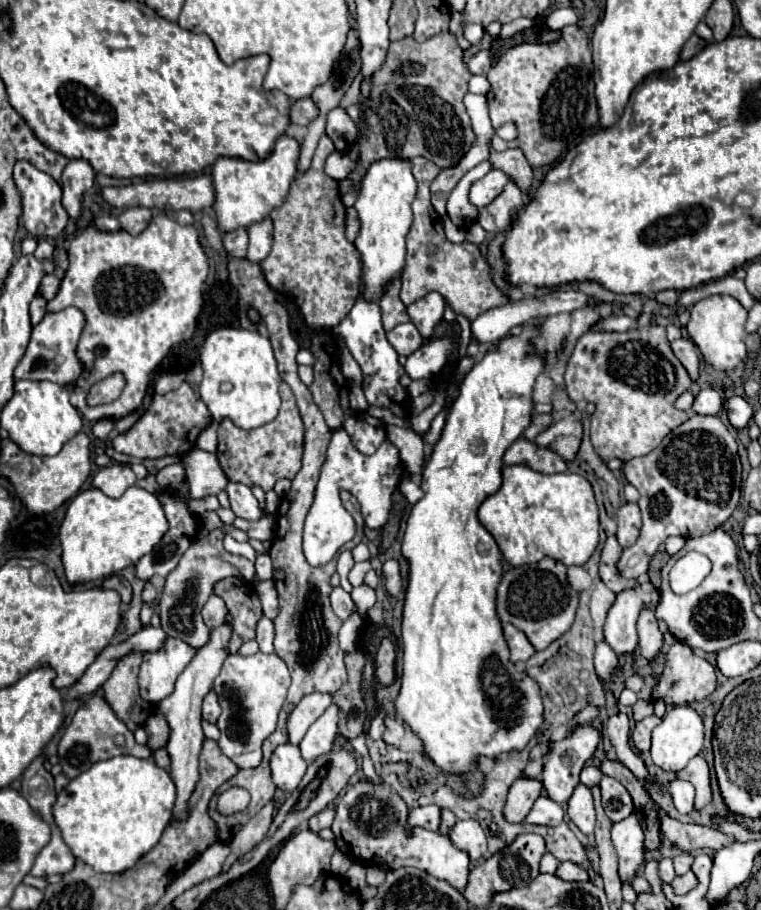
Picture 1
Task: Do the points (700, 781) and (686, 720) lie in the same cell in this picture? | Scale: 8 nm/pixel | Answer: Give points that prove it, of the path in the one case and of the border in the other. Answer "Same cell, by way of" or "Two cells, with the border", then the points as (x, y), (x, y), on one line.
Two cells, with the border (676, 776), (680, 770), (683, 770), (685, 769), (685, 767), (687, 767), (689, 761), (691, 761), (693, 757), (696, 757), (697, 755), (701, 754)

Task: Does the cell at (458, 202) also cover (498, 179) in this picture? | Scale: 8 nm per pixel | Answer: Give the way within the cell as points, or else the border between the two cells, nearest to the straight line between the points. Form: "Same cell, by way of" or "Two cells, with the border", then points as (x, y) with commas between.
Two cells, with the border (480, 208), (471, 203), (469, 191), (479, 179), (485, 177), (492, 169)

